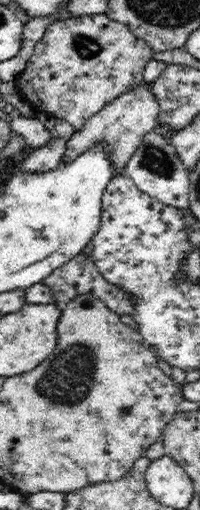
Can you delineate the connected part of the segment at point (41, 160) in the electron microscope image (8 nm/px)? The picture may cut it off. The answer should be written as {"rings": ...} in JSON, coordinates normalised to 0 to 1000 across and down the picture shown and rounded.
{"rings":[[[260,269],[230,286],[175,290],[105,322],[105,333],[130,337],[250,337],[300,325],[335,275]]]}

